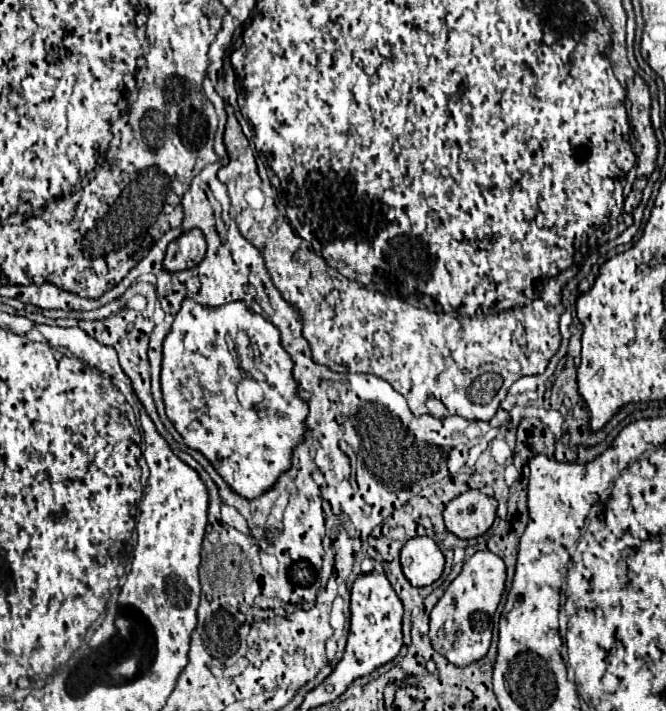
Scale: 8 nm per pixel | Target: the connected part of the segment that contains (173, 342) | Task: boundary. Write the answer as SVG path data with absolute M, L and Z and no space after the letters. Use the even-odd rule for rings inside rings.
M186 298L180 312L174 318L172 330L168 332L162 348L162 394L166 404L166 416L174 424L174 428L182 434L184 442L202 452L212 466L224 476L228 486L244 498L256 498L264 494L278 476L288 470L292 448L300 444L304 438L304 416L308 414L306 404L296 396L296 382L292 380L292 360L280 344L280 332L272 326L264 316L248 312L244 302L232 302L220 308L204 308L194 300ZM238 330L250 330L248 334L258 344L258 370L266 377L261 386L264 389L266 414L258 414L254 408L242 408L236 400L238 394L234 392L234 376L236 376L236 358L232 356L228 344L234 343Z

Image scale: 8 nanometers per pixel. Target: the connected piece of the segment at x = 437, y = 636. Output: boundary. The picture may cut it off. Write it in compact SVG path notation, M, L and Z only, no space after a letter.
M476 552L464 562L462 572L446 588L430 612L430 640L432 648L446 656L456 666L468 666L486 656L492 640L492 618L496 614L500 596L504 592L506 566L500 556L492 552Z

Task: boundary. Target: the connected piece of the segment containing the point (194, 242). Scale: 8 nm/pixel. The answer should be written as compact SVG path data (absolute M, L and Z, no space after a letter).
M186 232L180 236L180 240L174 240L164 258L164 270L166 272L184 272L190 268L196 268L206 254L206 242L202 232Z

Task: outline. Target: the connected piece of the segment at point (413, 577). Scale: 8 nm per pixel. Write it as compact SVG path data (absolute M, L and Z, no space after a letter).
M410 538L402 552L400 562L404 576L416 588L430 586L436 582L444 570L444 556L432 538Z

